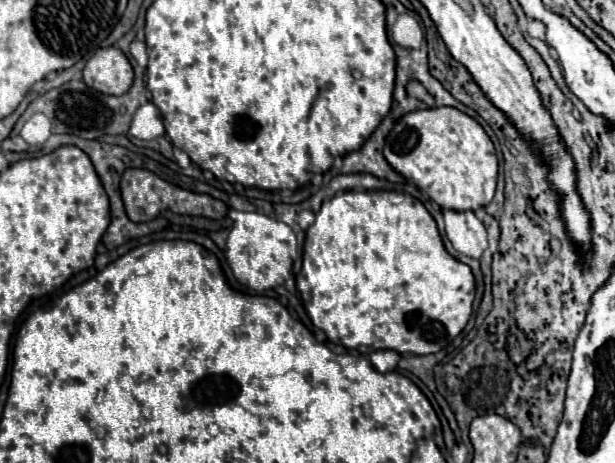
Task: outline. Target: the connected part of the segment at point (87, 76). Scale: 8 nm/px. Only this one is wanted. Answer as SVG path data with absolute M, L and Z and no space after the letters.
M108 46L100 48L84 68L84 82L98 90L112 96L124 94L134 80L134 70L130 60L120 48Z

